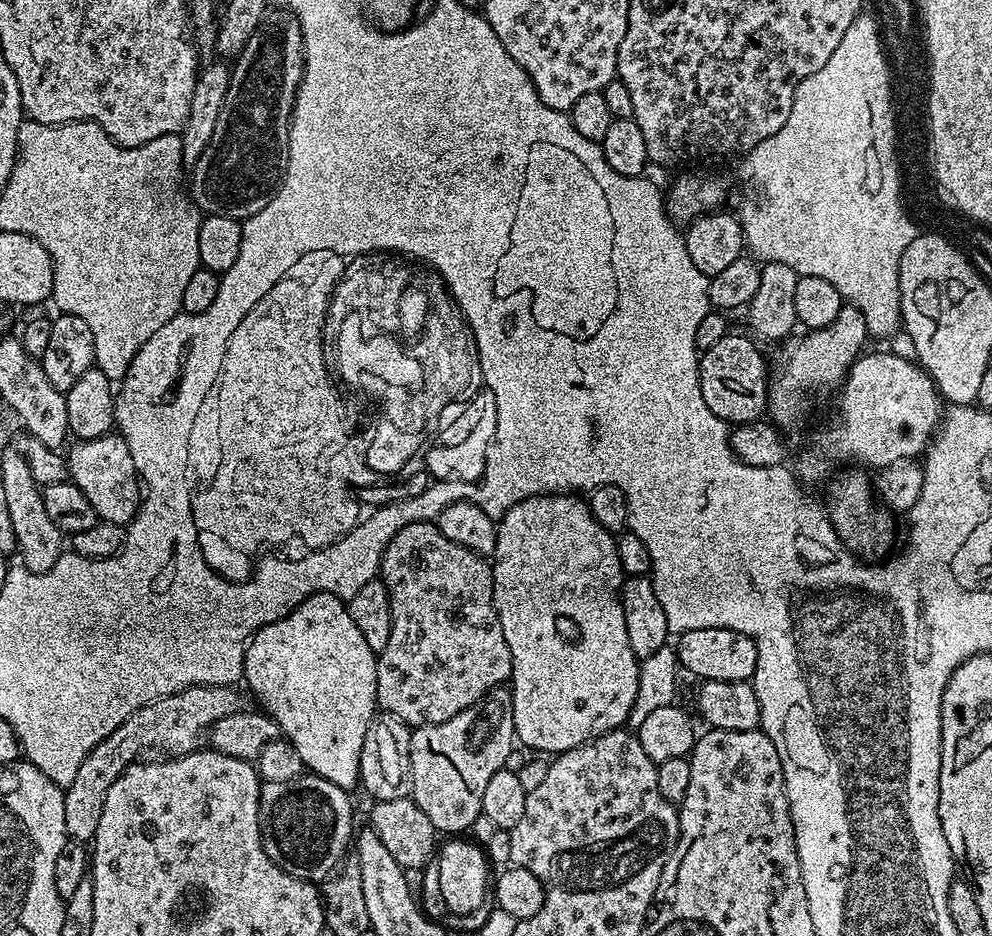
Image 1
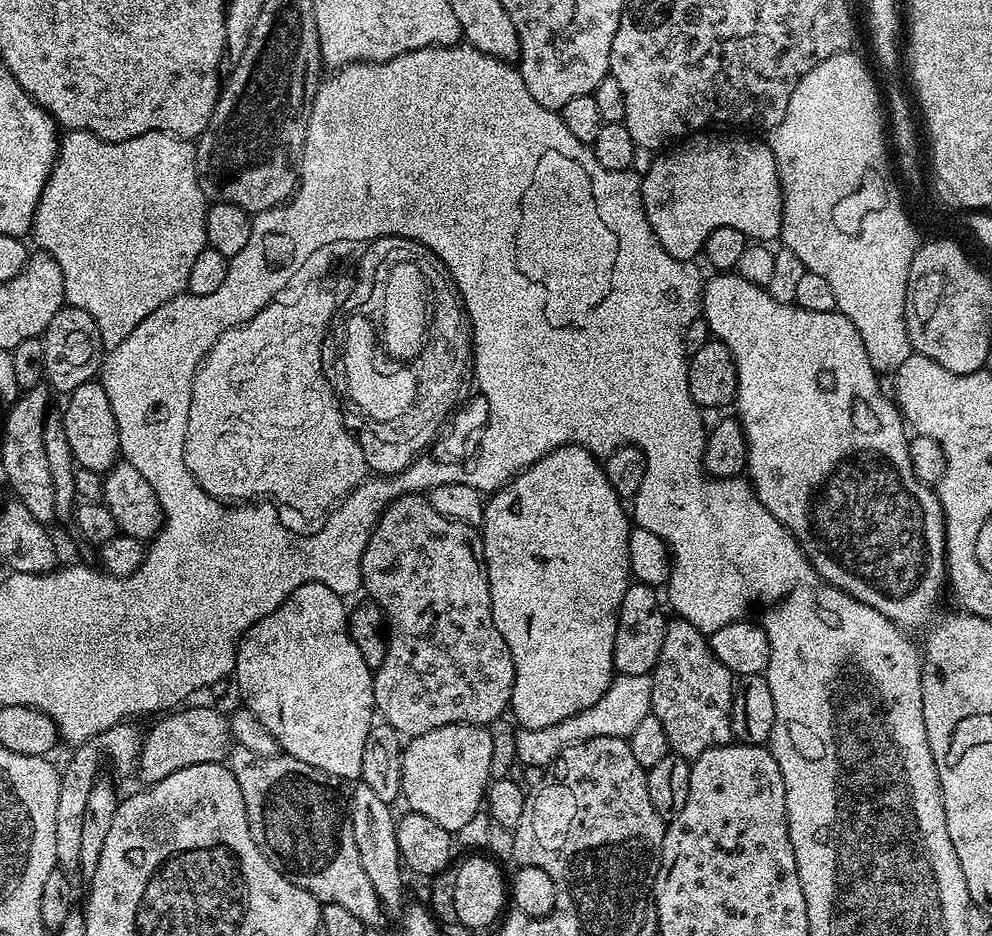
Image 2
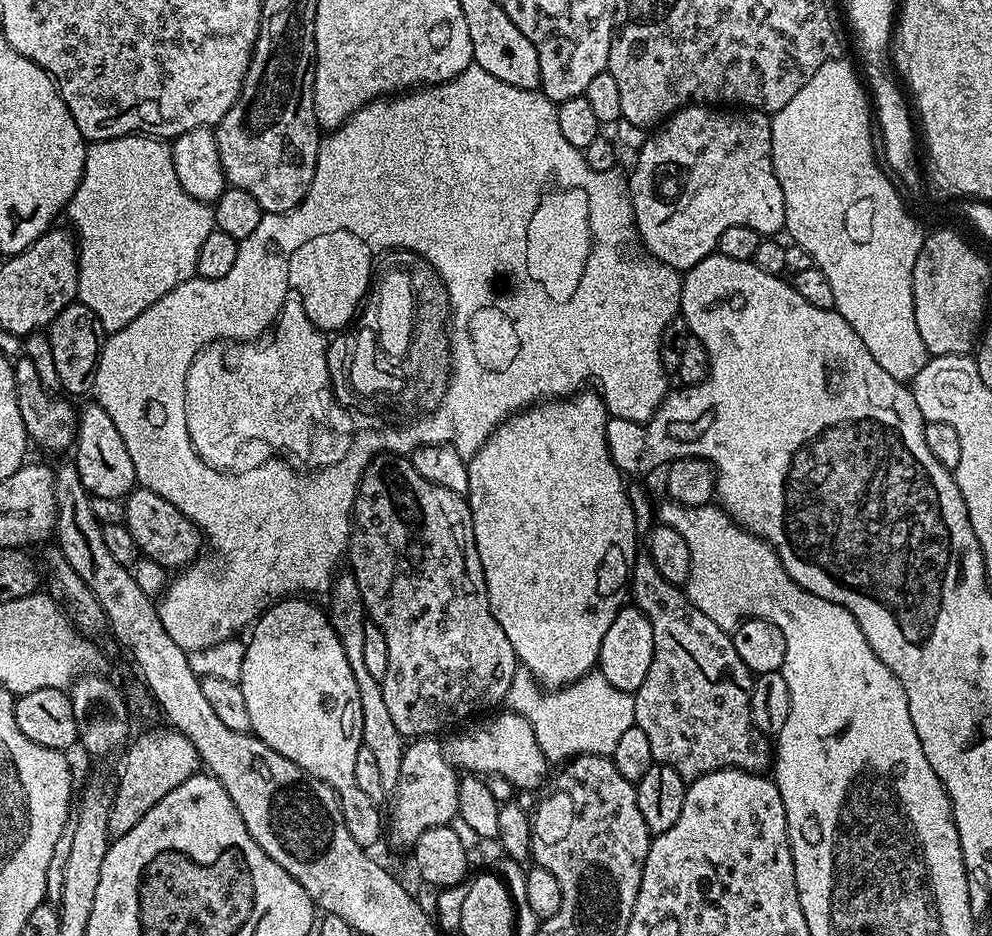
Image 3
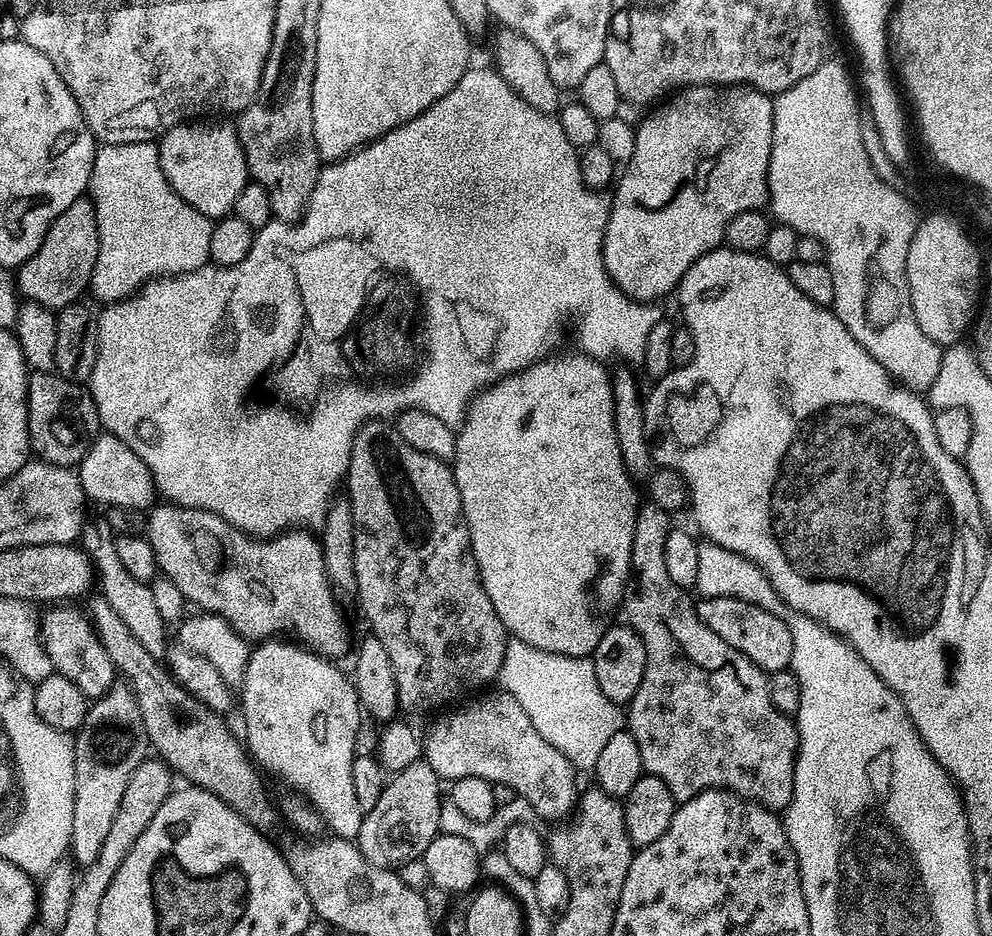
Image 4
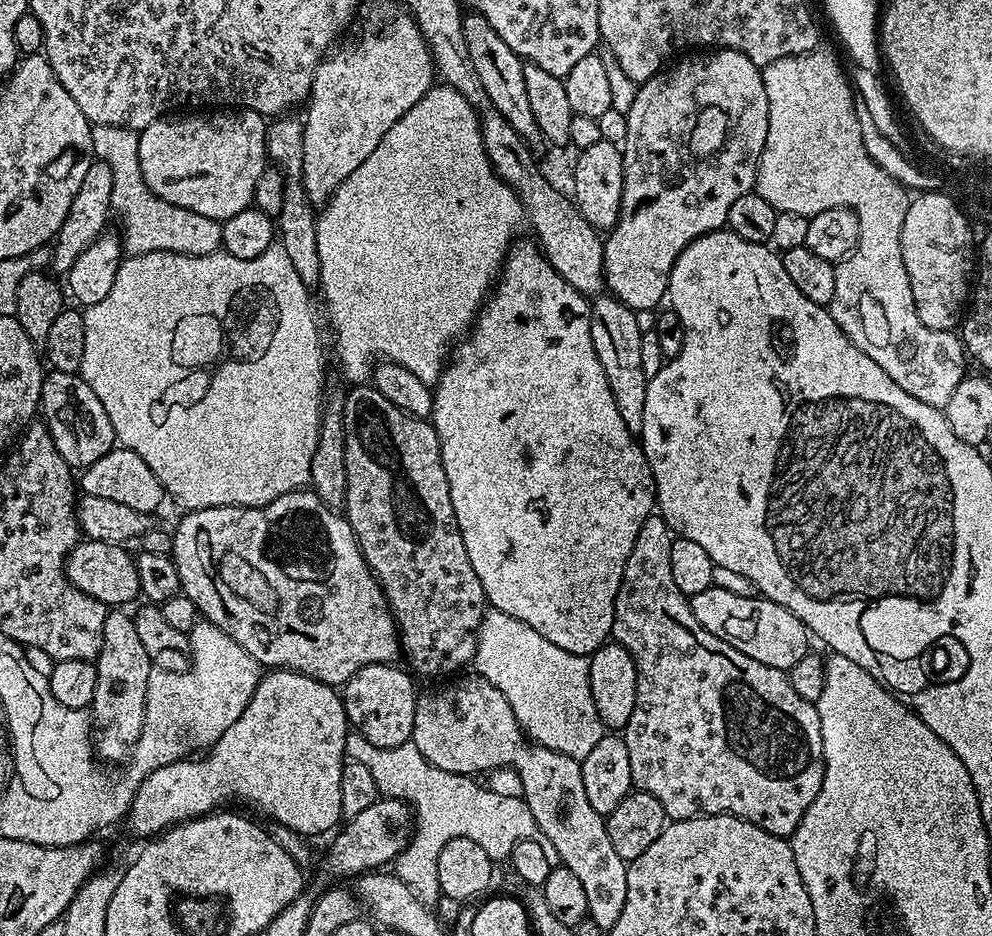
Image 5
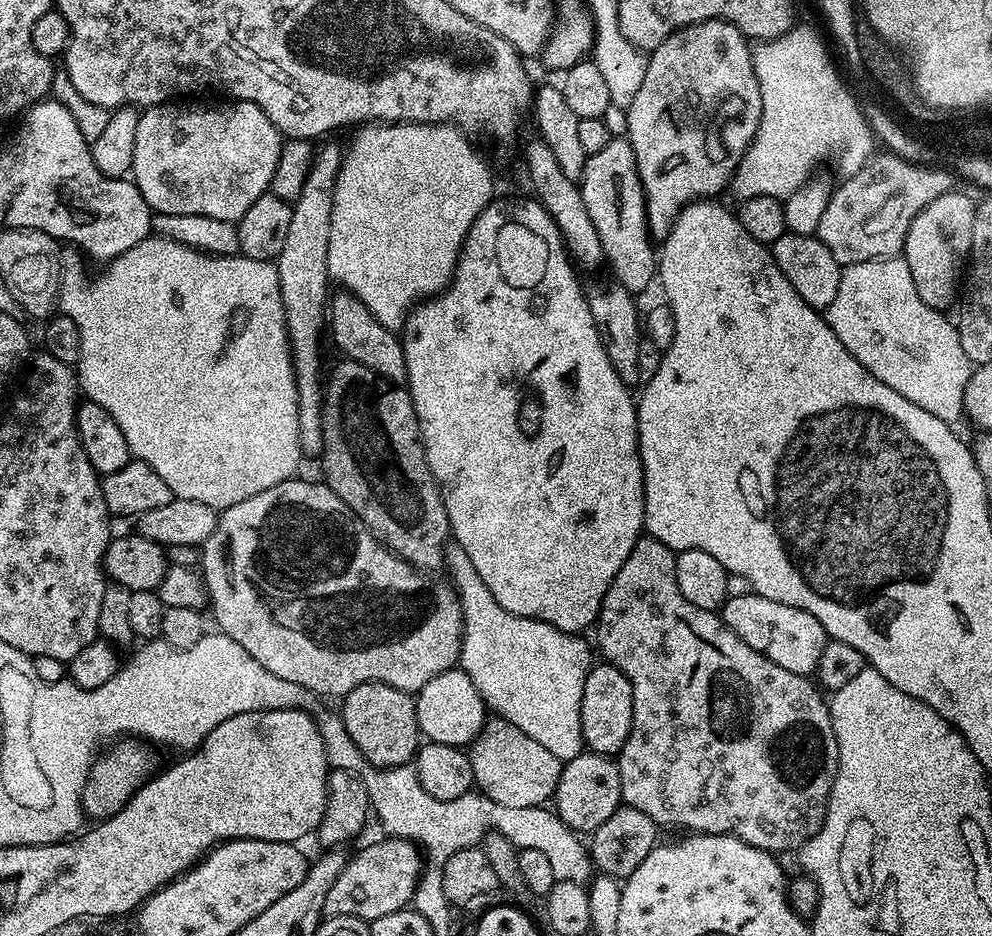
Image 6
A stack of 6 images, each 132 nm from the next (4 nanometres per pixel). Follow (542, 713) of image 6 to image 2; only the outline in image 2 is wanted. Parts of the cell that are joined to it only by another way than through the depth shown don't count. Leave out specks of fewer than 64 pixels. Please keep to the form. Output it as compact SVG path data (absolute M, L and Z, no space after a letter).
M613 679L612 685L606 690L594 706L558 722L554 726L546 726L542 730L520 728L516 734L517 761L522 765L529 764L532 768L543 769L552 763L556 756L566 750L566 746L586 742L590 738L627 738L649 716L652 710L652 686L648 682L625 682L623 679Z

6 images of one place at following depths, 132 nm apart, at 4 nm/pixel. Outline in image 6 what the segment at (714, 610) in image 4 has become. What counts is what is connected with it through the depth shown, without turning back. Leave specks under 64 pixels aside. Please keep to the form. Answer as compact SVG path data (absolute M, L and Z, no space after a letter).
M755 594L729 596L722 605L722 615L726 626L730 626L730 630L734 630L734 634L738 634L742 642L746 642L746 646L754 646L754 650L770 658L770 662L778 662L782 670L790 670L799 676L811 677L815 673L818 658L822 658L822 650L828 645L830 639L822 622L818 622L814 614L806 614L806 610L794 606L782 606L782 602L770 602L770 598L762 598Z

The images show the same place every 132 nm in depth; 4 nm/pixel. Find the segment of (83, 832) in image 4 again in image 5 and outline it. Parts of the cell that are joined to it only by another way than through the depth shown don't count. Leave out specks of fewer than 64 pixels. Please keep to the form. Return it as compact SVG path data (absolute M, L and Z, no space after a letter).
M109 611L106 627L102 629L102 650L94 661L98 686L94 686L90 709L95 755L101 761L109 760L112 766L119 765L132 755L142 734L142 722L146 718L146 686L150 682L154 667L150 654L146 654L138 634L134 631L132 616L124 612L127 611Z

